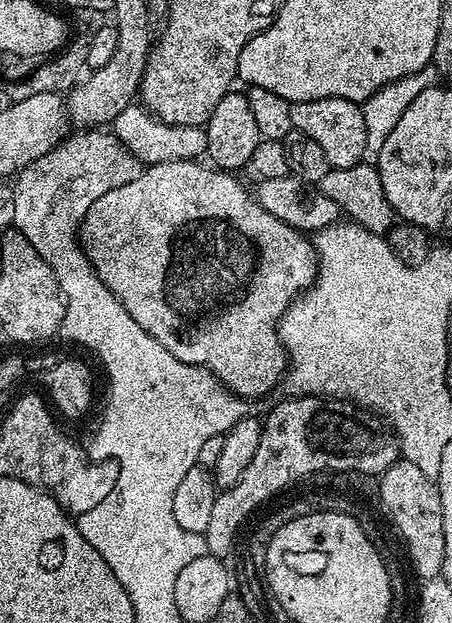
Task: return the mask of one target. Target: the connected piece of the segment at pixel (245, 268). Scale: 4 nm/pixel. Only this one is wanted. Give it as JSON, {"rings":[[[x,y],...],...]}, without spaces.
{"rings":[[[196,159],[180,160],[179,162],[159,162],[142,167],[139,178],[131,178],[127,186],[118,186],[116,190],[107,190],[103,198],[91,202],[91,210],[81,223],[79,239],[81,249],[87,254],[91,266],[95,266],[95,274],[123,302],[127,314],[151,334],[151,338],[158,340],[179,362],[184,364],[197,364],[200,368],[207,369],[217,377],[220,383],[224,384],[230,392],[250,402],[256,401],[256,396],[265,396],[273,387],[282,383],[287,371],[287,357],[285,347],[281,345],[281,339],[277,333],[277,324],[281,321],[281,315],[289,308],[289,303],[297,298],[303,289],[316,279],[317,260],[316,252],[313,249],[310,237],[297,231],[296,228],[287,226],[275,214],[267,214],[263,206],[259,206],[256,195],[249,192],[236,180],[236,175],[228,171],[210,166],[208,163],[198,162]]]}

